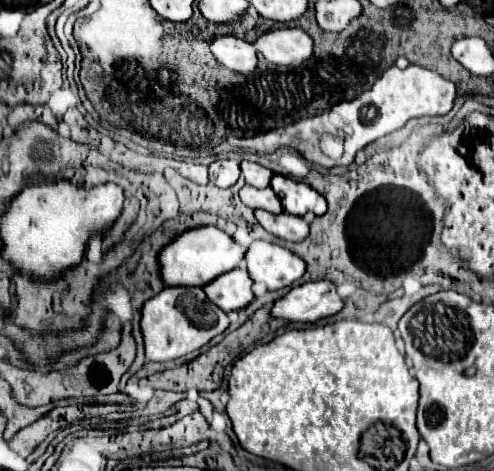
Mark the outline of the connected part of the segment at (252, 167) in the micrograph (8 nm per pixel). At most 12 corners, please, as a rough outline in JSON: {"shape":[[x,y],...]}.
{"shape":[[241,162],[241,174],[255,188],[269,186],[273,172],[257,162]]}

